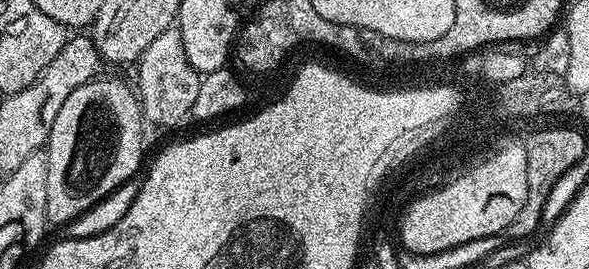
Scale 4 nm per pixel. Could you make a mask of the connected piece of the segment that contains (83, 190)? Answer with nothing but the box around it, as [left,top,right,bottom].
[45,77,143,223]

